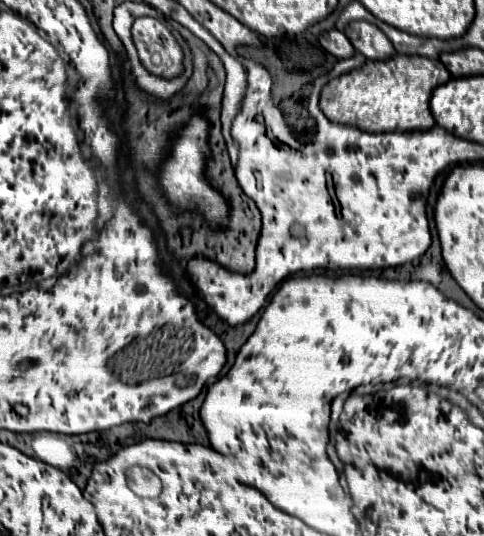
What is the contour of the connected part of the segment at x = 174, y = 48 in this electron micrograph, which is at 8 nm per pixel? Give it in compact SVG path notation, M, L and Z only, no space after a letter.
M139 17L133 23L133 43L145 69L163 79L179 77L183 67L183 49L173 33L153 17Z

